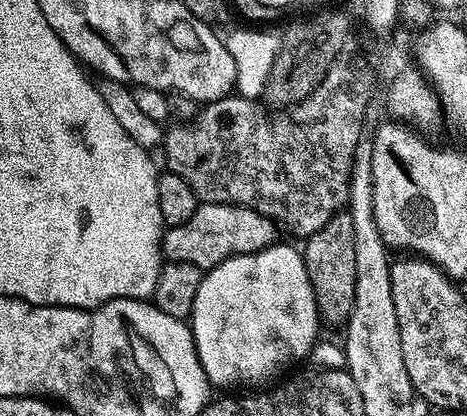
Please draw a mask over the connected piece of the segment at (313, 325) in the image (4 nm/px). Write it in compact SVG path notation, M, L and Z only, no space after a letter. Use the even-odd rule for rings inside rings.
M272 245L248 255L235 255L204 274L193 301L189 326L195 343L195 356L199 358L199 367L208 384L247 387L243 389L270 388L276 380L288 374L286 371L294 363L306 360L320 342L321 314L305 261L296 248L294 251L291 247L279 246Z

